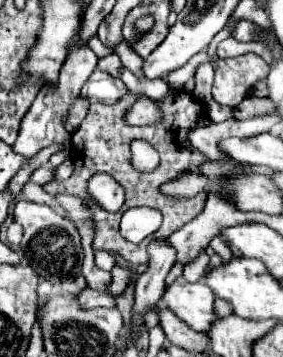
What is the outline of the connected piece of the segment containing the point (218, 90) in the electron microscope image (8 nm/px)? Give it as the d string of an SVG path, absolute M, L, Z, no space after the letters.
M257 54L219 60L213 82L213 98L221 106L235 108L249 96L251 88L267 78L267 62Z

